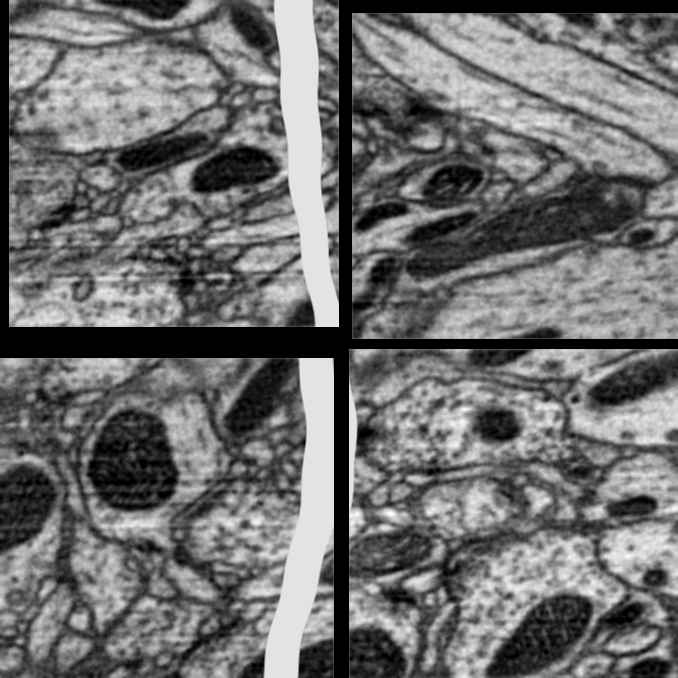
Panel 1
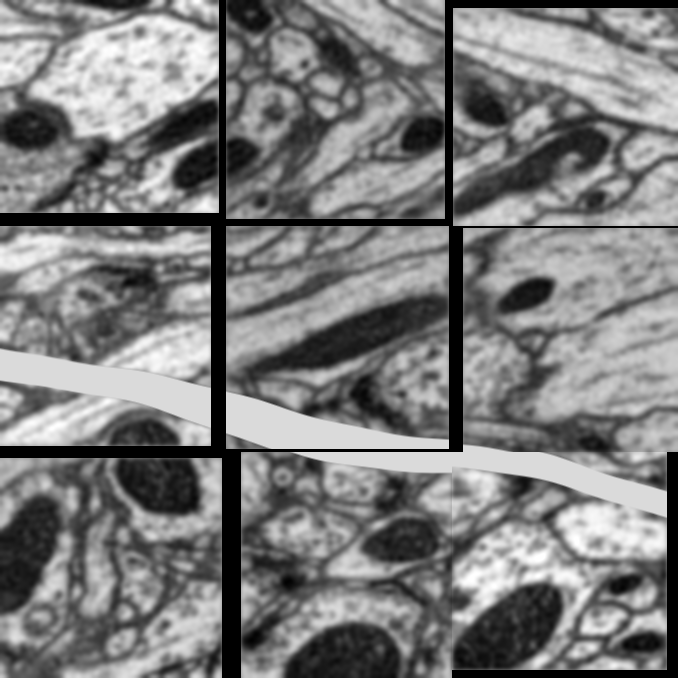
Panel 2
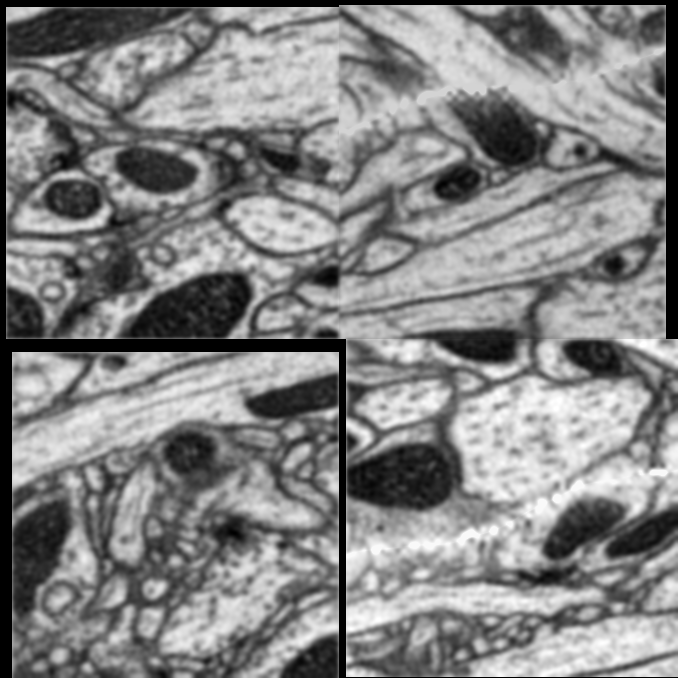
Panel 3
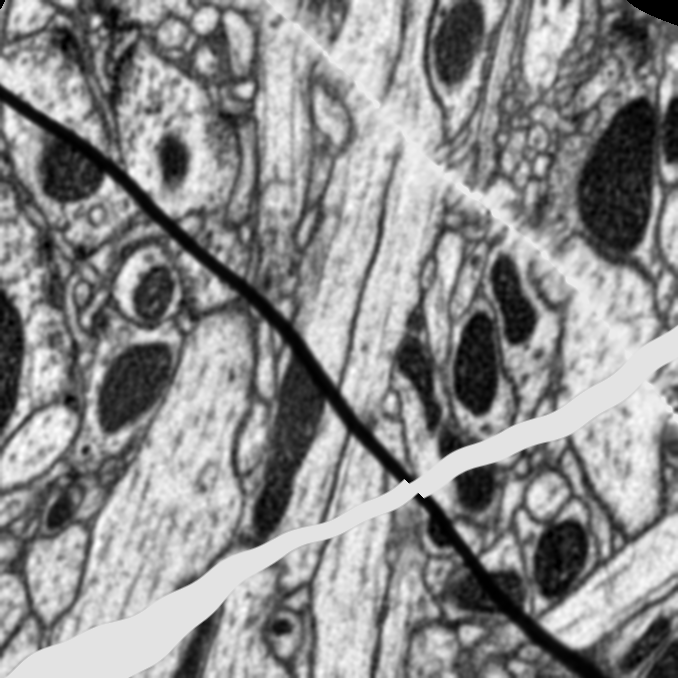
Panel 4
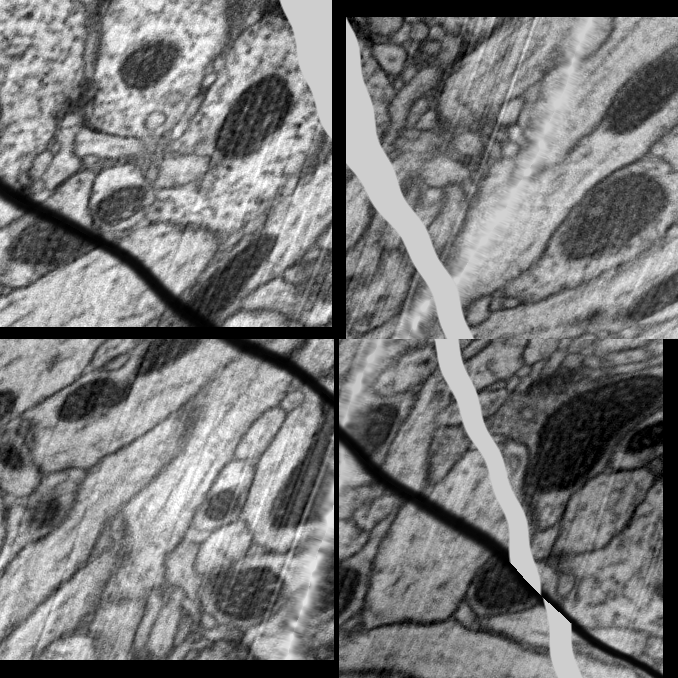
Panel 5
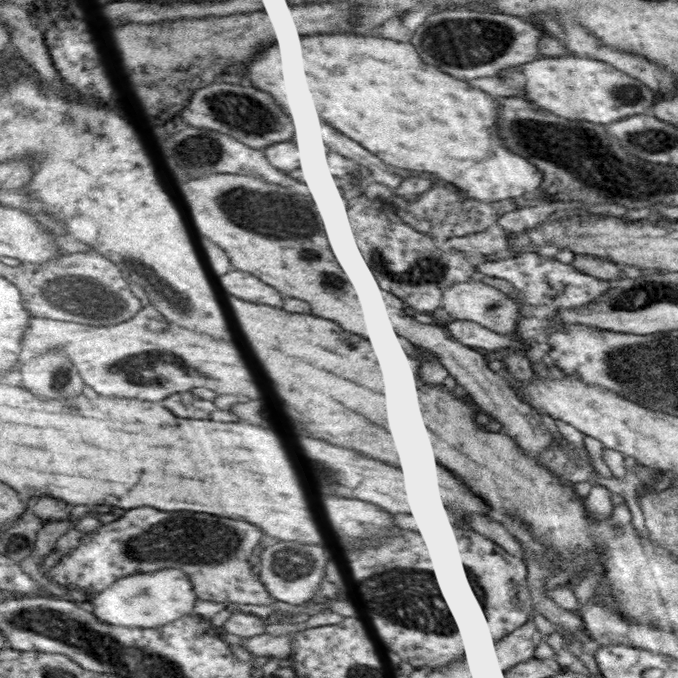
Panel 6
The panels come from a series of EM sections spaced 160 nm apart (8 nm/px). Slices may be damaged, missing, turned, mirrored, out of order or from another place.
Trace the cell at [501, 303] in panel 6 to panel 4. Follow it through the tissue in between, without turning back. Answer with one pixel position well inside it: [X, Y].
[467, 282]

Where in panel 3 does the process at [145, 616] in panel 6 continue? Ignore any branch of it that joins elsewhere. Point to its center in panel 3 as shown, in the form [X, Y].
[267, 222]

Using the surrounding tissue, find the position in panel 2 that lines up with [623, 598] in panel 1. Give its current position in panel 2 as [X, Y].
[592, 579]

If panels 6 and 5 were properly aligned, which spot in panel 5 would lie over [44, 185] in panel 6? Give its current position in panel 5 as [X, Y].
[60, 627]

